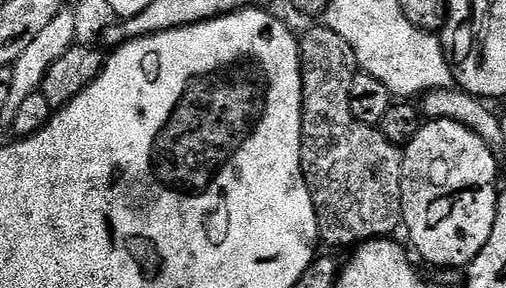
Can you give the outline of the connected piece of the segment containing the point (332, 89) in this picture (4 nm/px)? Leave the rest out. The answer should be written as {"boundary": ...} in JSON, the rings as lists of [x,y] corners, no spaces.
{"boundary":[[[317,25],[309,29],[300,39],[300,68],[302,69],[302,85],[304,86],[304,112],[302,113],[302,133],[304,140],[300,146],[300,164],[304,170],[304,180],[308,186],[310,197],[314,201],[314,213],[318,221],[320,230],[319,242],[321,244],[329,243],[332,247],[355,248],[357,245],[368,242],[369,239],[378,239],[381,237],[392,237],[399,232],[402,227],[404,214],[402,213],[402,161],[404,152],[397,144],[386,141],[386,137],[381,133],[379,126],[371,127],[354,117],[350,113],[350,84],[354,82],[354,77],[358,74],[354,49],[346,45],[338,33],[334,33],[329,27]]]}

